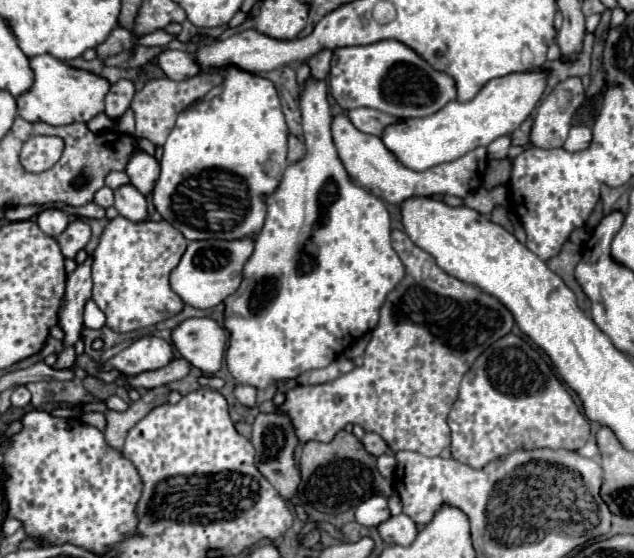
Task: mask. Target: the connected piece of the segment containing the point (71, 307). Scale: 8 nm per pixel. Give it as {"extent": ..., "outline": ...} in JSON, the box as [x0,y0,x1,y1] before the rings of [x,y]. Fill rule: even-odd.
{"extent":[58,258,92,348],"outline":[[[90,258],[78,266],[66,280],[64,300],[58,310],[58,326],[64,332],[64,348],[74,346],[80,338],[82,330],[82,312],[84,304],[90,300],[92,294],[92,276],[90,276]]]}

